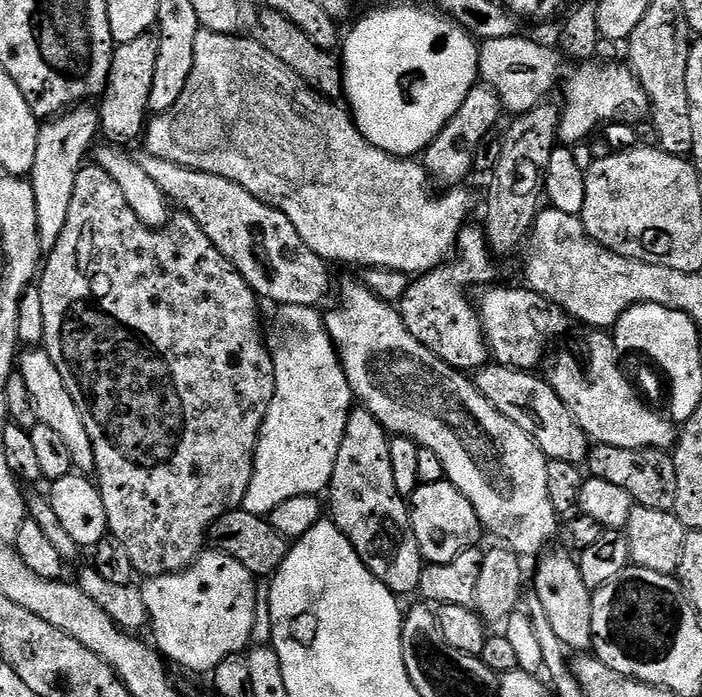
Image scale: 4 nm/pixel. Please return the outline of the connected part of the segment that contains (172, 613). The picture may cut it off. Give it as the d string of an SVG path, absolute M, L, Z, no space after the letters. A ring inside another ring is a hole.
M206 560L197 562L182 572L147 577L143 581L144 584L139 585L139 590L142 594L142 602L146 602L150 632L156 635L154 644L160 655L171 661L173 665L181 664L192 672L211 674L218 666L218 662L222 662L222 658L239 656L245 651L244 647L249 647L251 627L254 626L255 620L258 580L251 574L216 576L215 562Z

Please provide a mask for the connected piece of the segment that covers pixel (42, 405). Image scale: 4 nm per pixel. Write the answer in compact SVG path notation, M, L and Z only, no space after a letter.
M36 346L24 350L18 356L18 371L30 390L30 398L34 398L34 410L40 423L50 426L62 438L62 442L70 449L72 467L77 473L92 474L96 470L94 446L90 442L90 434L86 434L86 426L82 422L82 414L78 406L70 398L70 390L66 390L66 382L62 382L62 374L58 374L58 366L50 362L50 354L43 347Z

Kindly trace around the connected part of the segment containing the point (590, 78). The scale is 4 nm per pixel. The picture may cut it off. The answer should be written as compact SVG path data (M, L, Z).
M580 62L564 76L564 102L560 114L559 143L577 146L595 128L603 124L629 124L635 126L647 121L650 105L646 90L627 63L621 62Z

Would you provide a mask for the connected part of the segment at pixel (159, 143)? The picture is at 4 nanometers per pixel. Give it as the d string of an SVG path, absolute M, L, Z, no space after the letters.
M200 29L198 38L194 38L194 70L190 70L190 78L186 81L186 90L182 90L182 98L170 106L170 110L153 115L146 124L146 150L154 154L154 158L164 158L166 162L176 162L178 166L186 166L190 170L205 171L221 178L229 179L244 187L262 202L278 209L290 218L302 240L321 256L324 261L336 264L361 264L361 269L389 268L395 272L405 274L423 274L439 268L455 253L460 239L460 229L469 223L468 211L472 208L472 196L467 187L452 186L447 189L445 196L435 196L433 181L424 169L423 163L416 158L397 158L388 152L378 150L356 128L351 115L339 103L326 100L317 92L307 88L301 80L293 74L270 50L266 50L260 43L247 35L231 36L218 34L214 30Z

